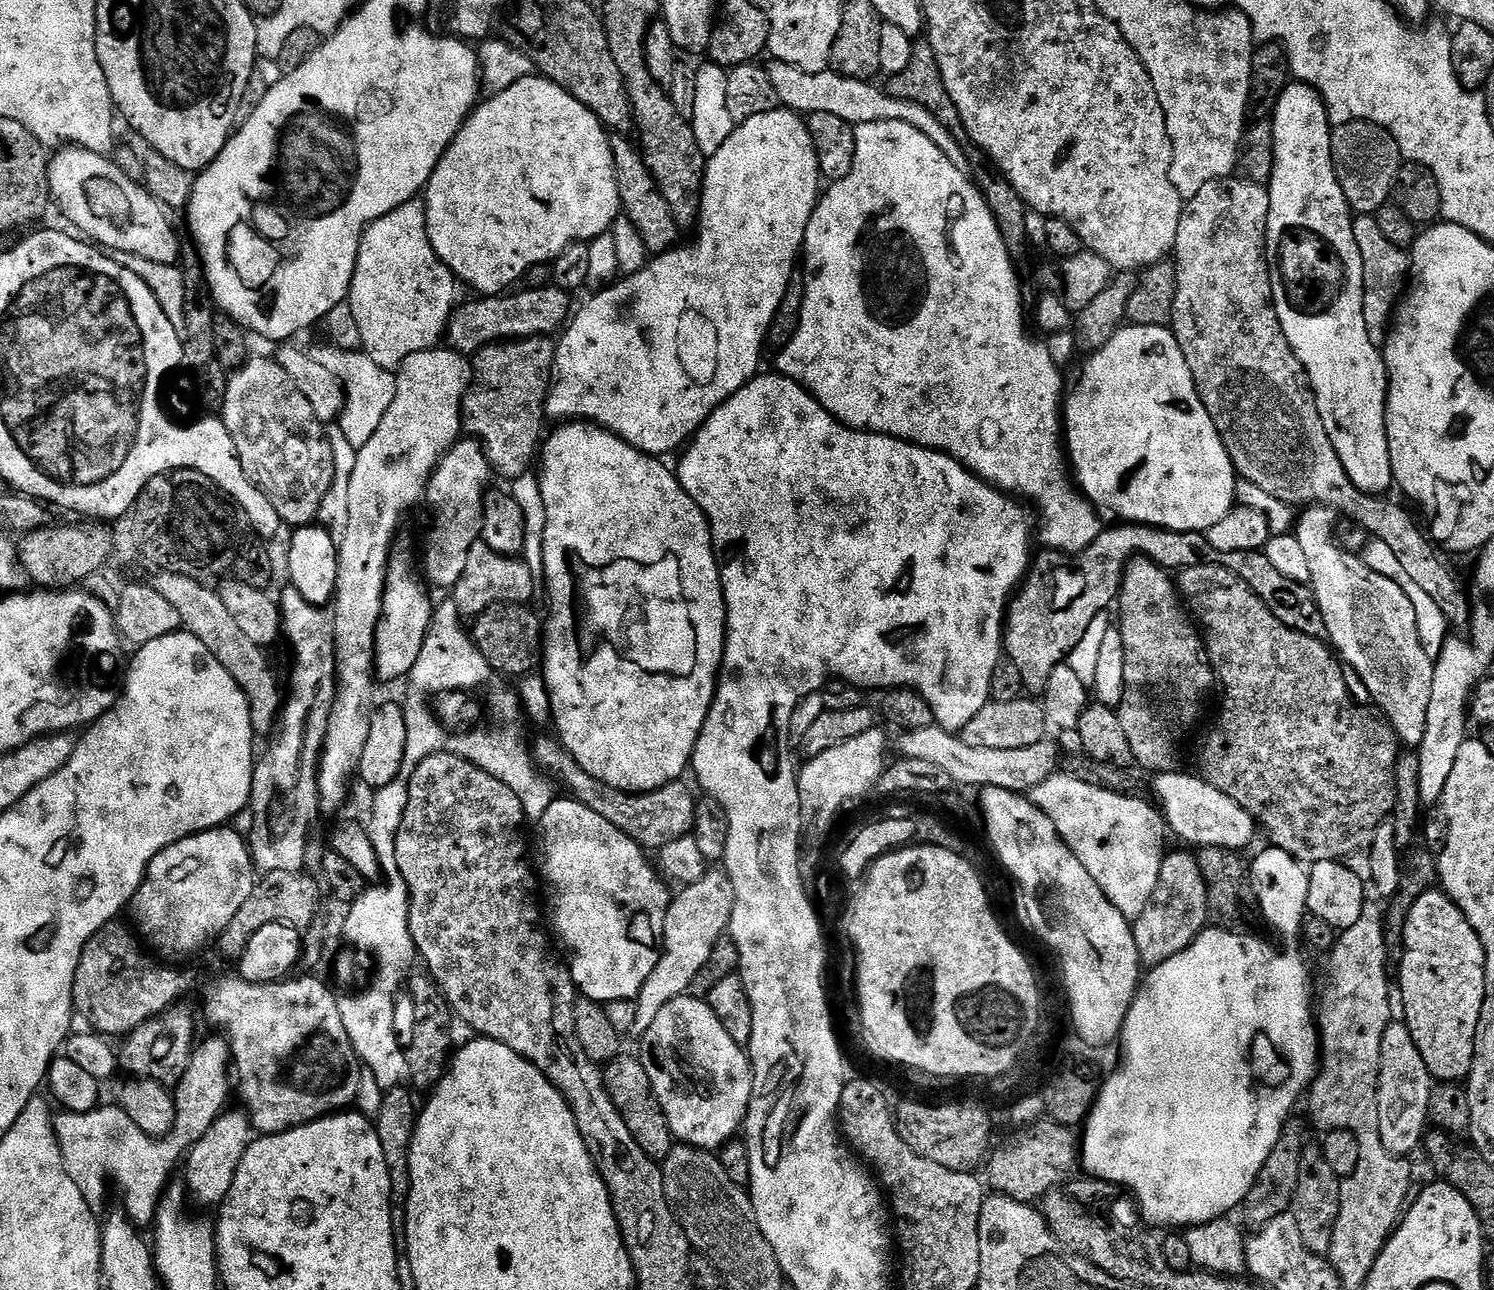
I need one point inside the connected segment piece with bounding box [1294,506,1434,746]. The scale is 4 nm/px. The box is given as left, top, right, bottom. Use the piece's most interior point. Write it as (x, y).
(1369, 620)

